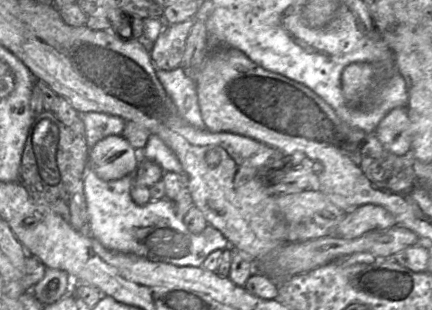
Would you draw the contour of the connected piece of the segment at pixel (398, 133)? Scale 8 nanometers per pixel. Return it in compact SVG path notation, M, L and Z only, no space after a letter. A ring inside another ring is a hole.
M406 107L390 110L374 131L382 146L396 155L404 155L411 148L411 123Z

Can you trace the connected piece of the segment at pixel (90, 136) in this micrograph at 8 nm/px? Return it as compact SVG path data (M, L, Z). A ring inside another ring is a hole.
M91 112L82 114L89 150L107 136L122 136L126 121L120 117L104 113Z

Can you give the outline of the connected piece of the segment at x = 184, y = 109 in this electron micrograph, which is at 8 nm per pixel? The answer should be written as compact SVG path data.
M181 67L171 71L156 69L156 76L176 106L180 116L191 126L205 129L195 81L188 78Z

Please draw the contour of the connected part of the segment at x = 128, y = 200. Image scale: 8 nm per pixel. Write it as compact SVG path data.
M88 164L85 169L83 189L91 236L105 248L131 253L153 262L200 267L211 252L228 247L225 236L210 224L198 234L191 233L178 217L174 203L167 198L151 200L143 206L135 204L130 196L132 175L104 181L97 177Z

